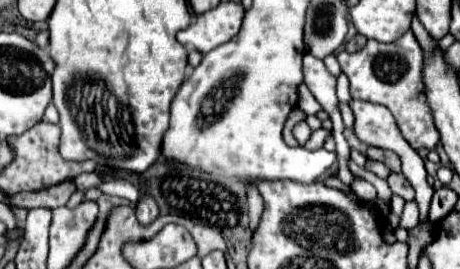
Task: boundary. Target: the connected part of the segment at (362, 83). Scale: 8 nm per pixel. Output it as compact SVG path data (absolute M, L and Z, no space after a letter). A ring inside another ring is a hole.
M406 31L394 43L380 43L380 41L370 39L356 53L342 51L342 53L338 53L338 63L342 67L342 73L350 81L352 99L364 99L364 101L388 107L396 119L396 125L398 125L402 137L406 137L406 141L416 151L434 149L438 145L440 133L434 125L434 117L432 117L428 99L426 99L426 95L422 95L424 93L424 83L422 83L424 53L412 31Z

